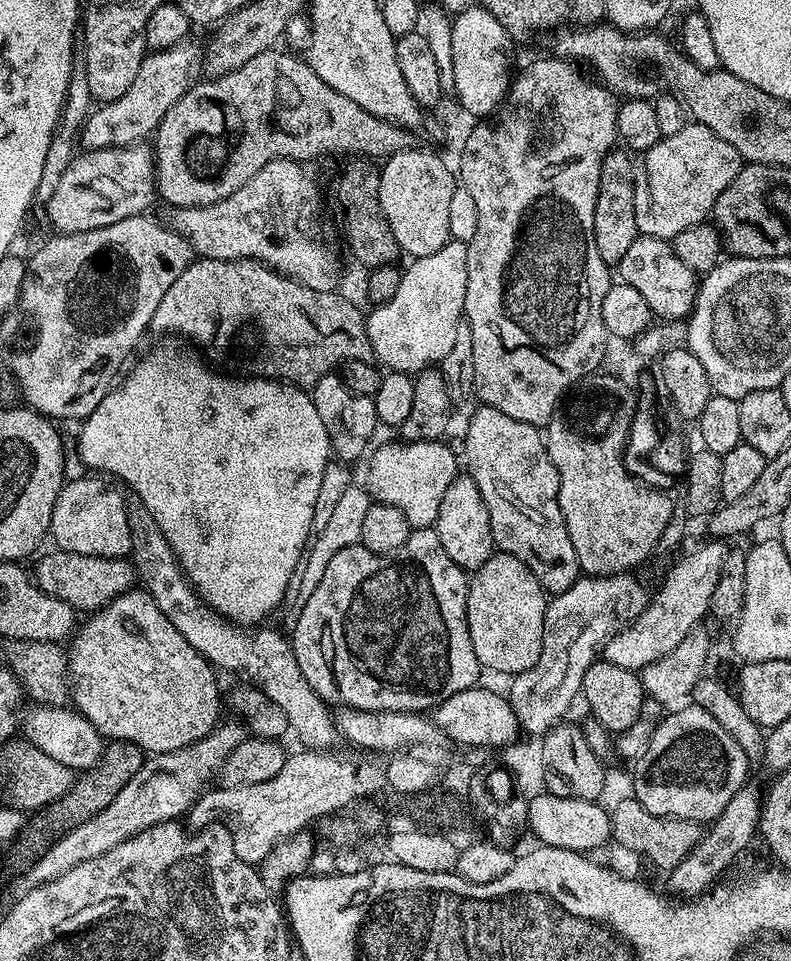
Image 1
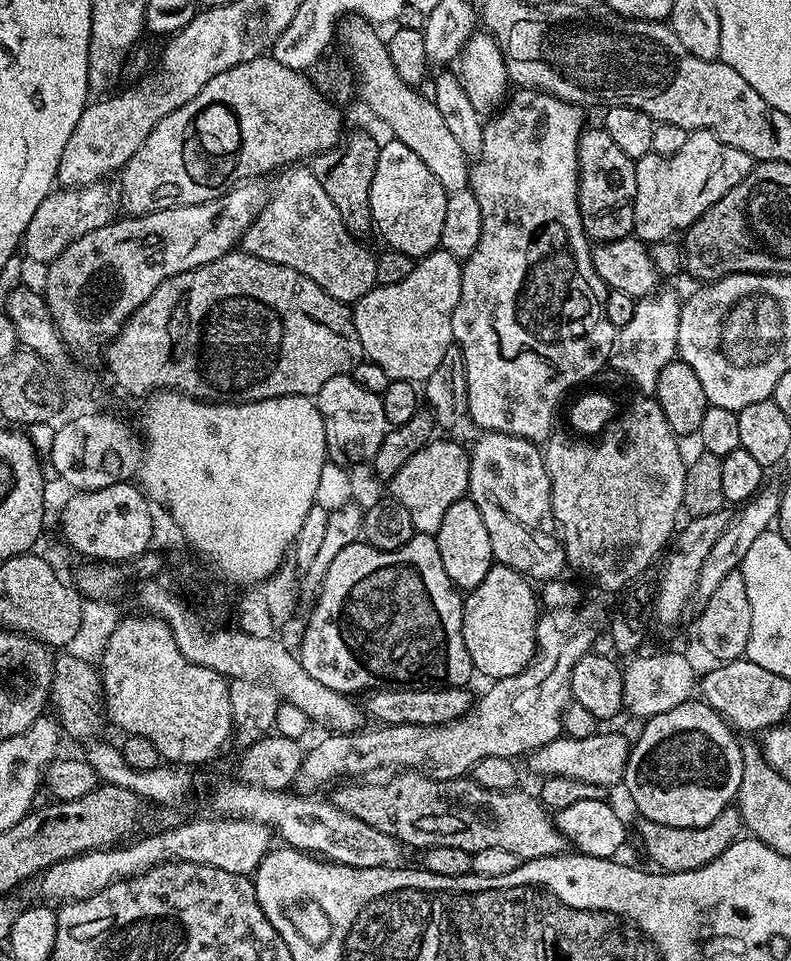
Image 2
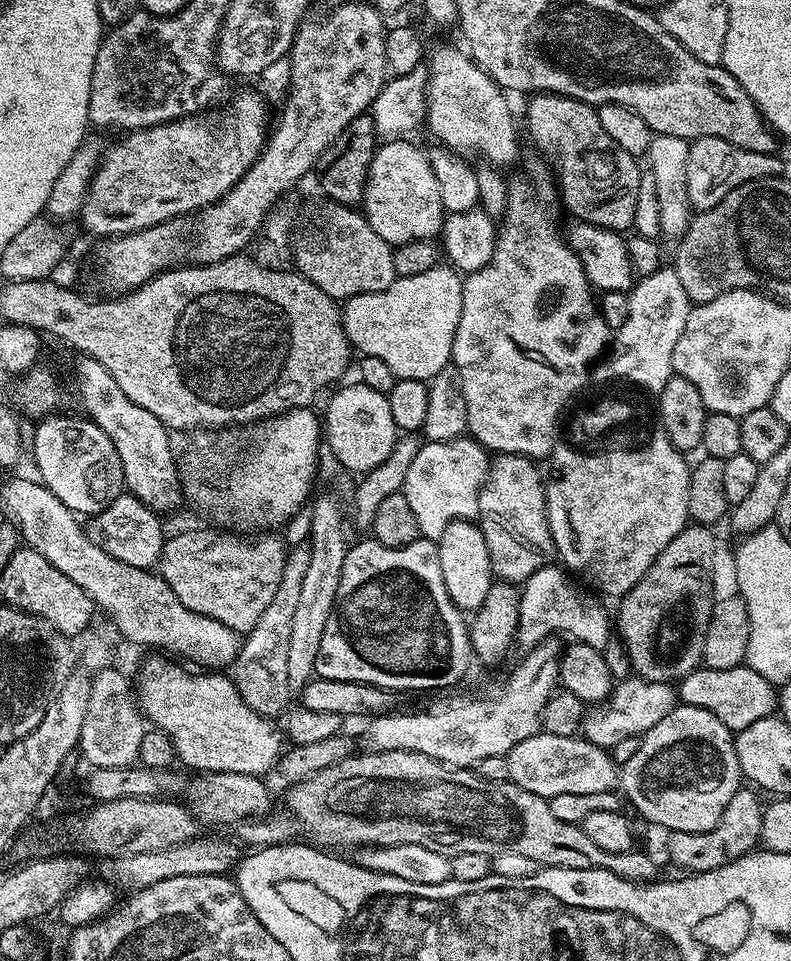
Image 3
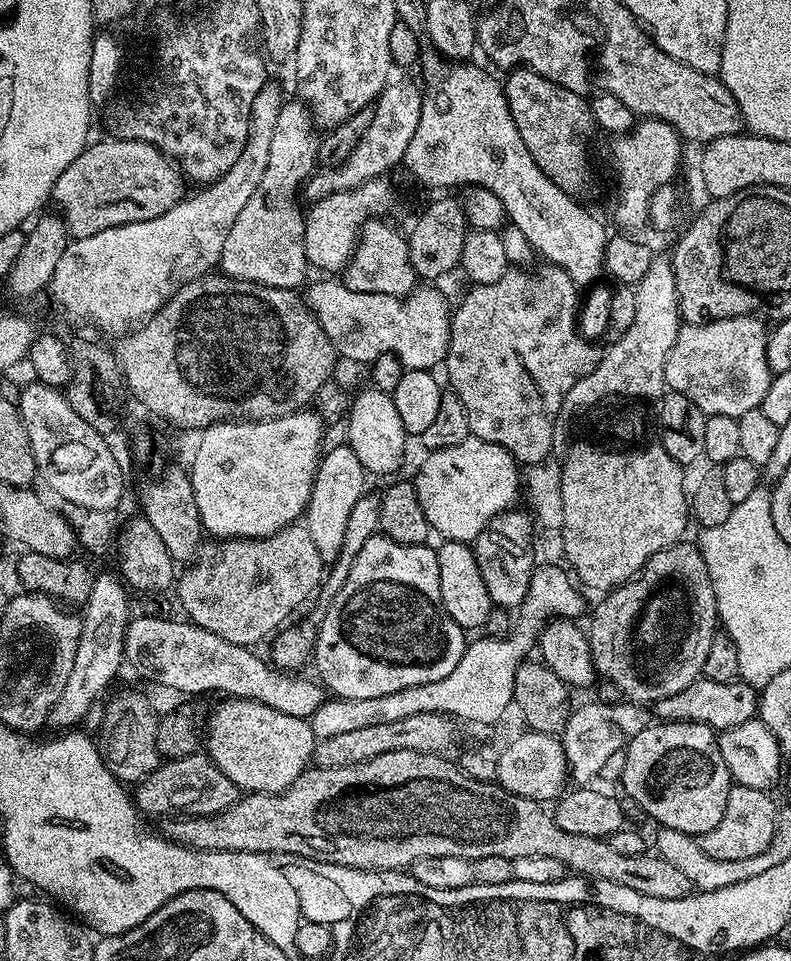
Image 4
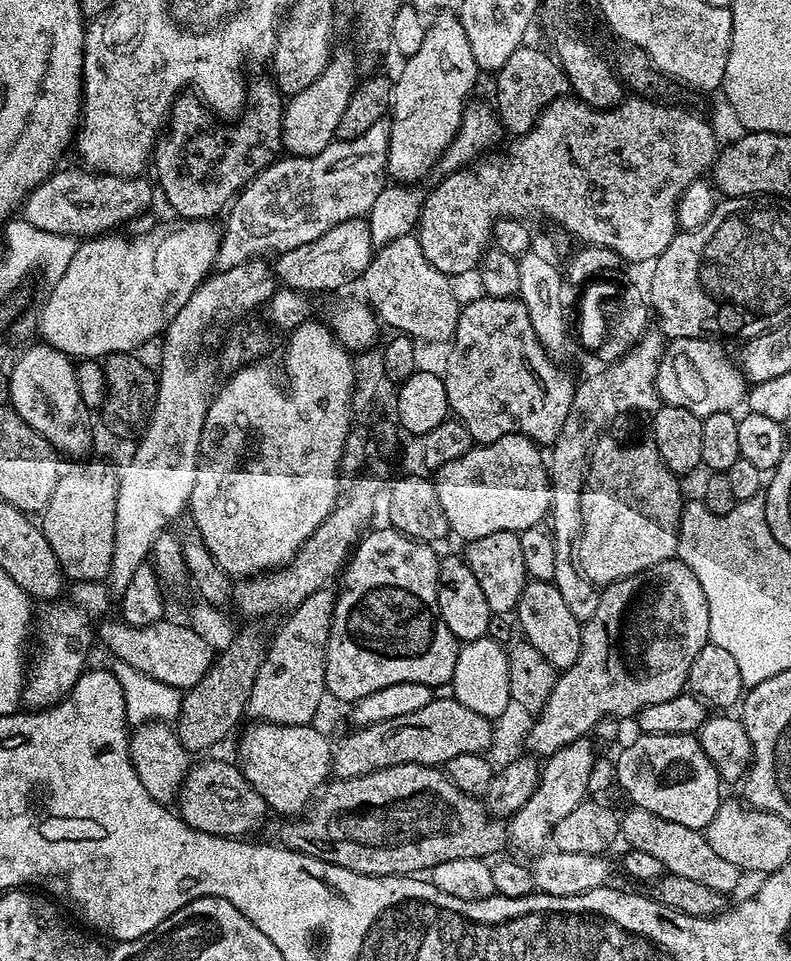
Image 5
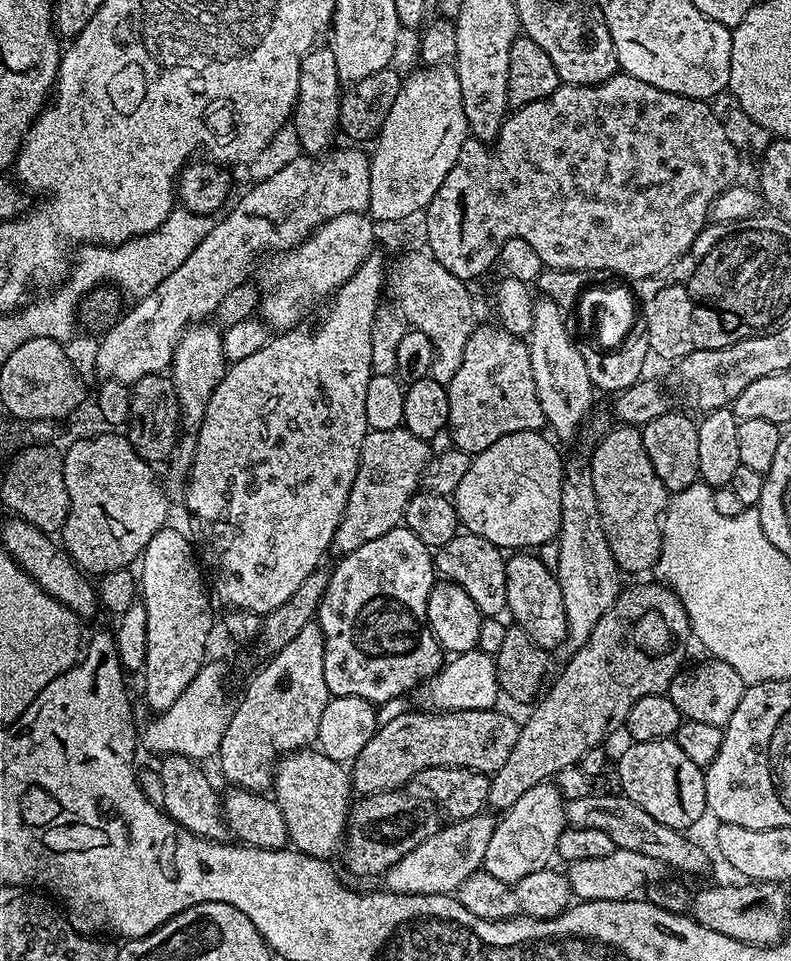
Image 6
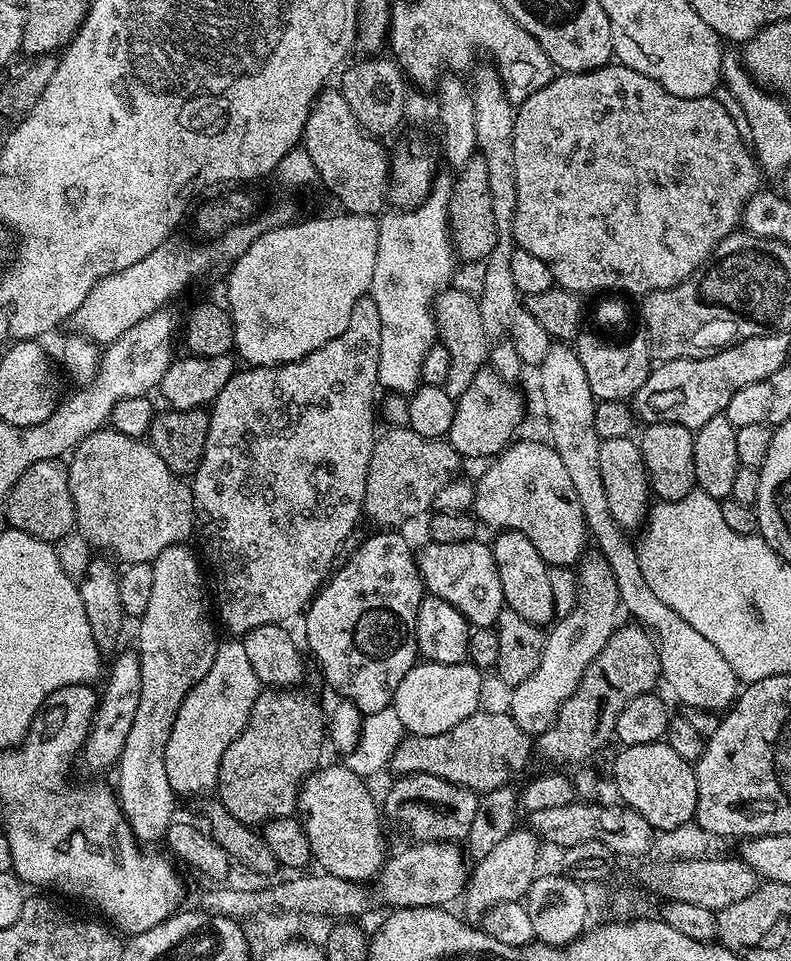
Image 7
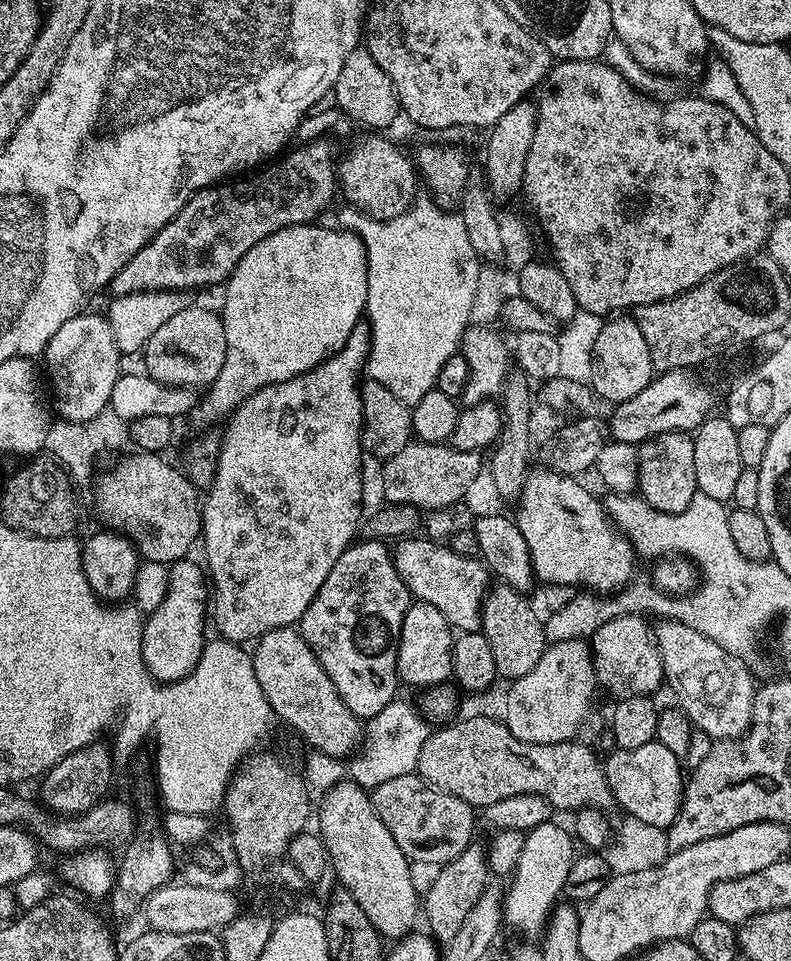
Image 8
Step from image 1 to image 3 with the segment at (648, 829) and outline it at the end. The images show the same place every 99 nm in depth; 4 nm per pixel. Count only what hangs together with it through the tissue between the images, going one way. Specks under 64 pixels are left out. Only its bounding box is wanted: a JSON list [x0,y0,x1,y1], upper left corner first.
[667,786,765,873]

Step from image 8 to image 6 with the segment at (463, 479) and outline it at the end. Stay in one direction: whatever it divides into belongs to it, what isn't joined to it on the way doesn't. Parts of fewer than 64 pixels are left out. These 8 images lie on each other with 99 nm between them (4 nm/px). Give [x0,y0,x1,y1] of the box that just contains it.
[331,426,430,556]

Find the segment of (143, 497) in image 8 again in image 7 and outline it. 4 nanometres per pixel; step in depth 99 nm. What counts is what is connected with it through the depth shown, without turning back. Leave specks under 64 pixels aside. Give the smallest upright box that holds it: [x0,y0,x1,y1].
[66,426,194,565]

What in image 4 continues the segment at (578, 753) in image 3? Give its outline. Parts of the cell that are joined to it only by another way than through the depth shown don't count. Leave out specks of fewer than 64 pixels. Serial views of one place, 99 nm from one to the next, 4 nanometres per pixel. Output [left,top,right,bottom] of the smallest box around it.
[495,731,569,802]

